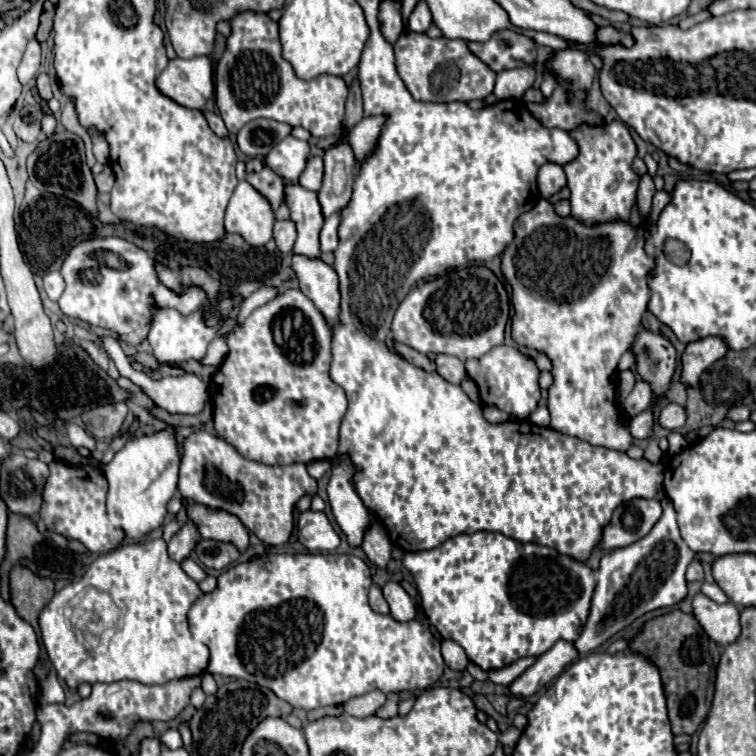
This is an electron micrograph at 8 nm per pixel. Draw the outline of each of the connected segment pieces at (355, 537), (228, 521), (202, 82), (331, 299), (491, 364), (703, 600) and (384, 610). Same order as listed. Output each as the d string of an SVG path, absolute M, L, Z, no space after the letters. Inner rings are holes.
M340 457L332 465L332 477L328 483L328 499L336 523L348 539L350 547L360 547L370 527L370 511L364 507L360 497L356 497L352 485L352 463L348 457Z
M192 505L188 509L188 519L196 521L204 539L232 543L240 553L248 549L248 531L238 517L226 511L210 511L204 505Z
M192 57L192 59L172 59L168 67L160 73L156 79L158 89L168 95L170 99L176 99L176 103L188 107L188 109L204 109L206 101L214 97L214 69L210 57Z
M296 255L292 267L296 271L300 291L314 301L330 329L334 329L338 325L340 315L340 291L336 271L324 261L308 261L308 257Z
M498 345L496 349L488 351L484 357L468 359L466 361L466 373L478 385L482 405L494 405L494 407L506 411L508 415L512 415L514 419L520 419L520 421L528 419L530 413L538 407L538 401L540 401L540 385L538 385L540 369L530 355L518 351L516 347Z
M706 595L694 597L694 617L712 641L726 647L740 637L740 609L734 603L714 603Z
M372 585L370 587L370 607L376 611L376 613L382 613L382 615L388 615L390 611L388 611L388 603L386 603L386 599L382 597L382 589L378 587L378 585Z

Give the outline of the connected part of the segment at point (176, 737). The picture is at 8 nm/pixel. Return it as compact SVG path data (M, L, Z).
M168 729L168 731L162 733L158 739L160 739L168 749L178 749L178 747L182 747L182 739L180 739L180 733L178 733L176 729Z

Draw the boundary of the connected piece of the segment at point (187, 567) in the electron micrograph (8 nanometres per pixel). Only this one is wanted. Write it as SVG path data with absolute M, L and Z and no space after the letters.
M188 559L188 561L184 561L184 565L182 565L182 569L194 579L194 581L202 581L204 577L206 577L206 571L198 565L198 563L194 563L192 559Z

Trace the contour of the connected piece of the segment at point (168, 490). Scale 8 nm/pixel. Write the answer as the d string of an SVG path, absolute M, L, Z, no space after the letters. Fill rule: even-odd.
M172 431L132 437L120 451L116 451L112 463L104 469L110 485L106 499L108 521L122 529L128 539L140 539L142 535L162 527L168 513L166 503L178 491L178 465L178 443Z

